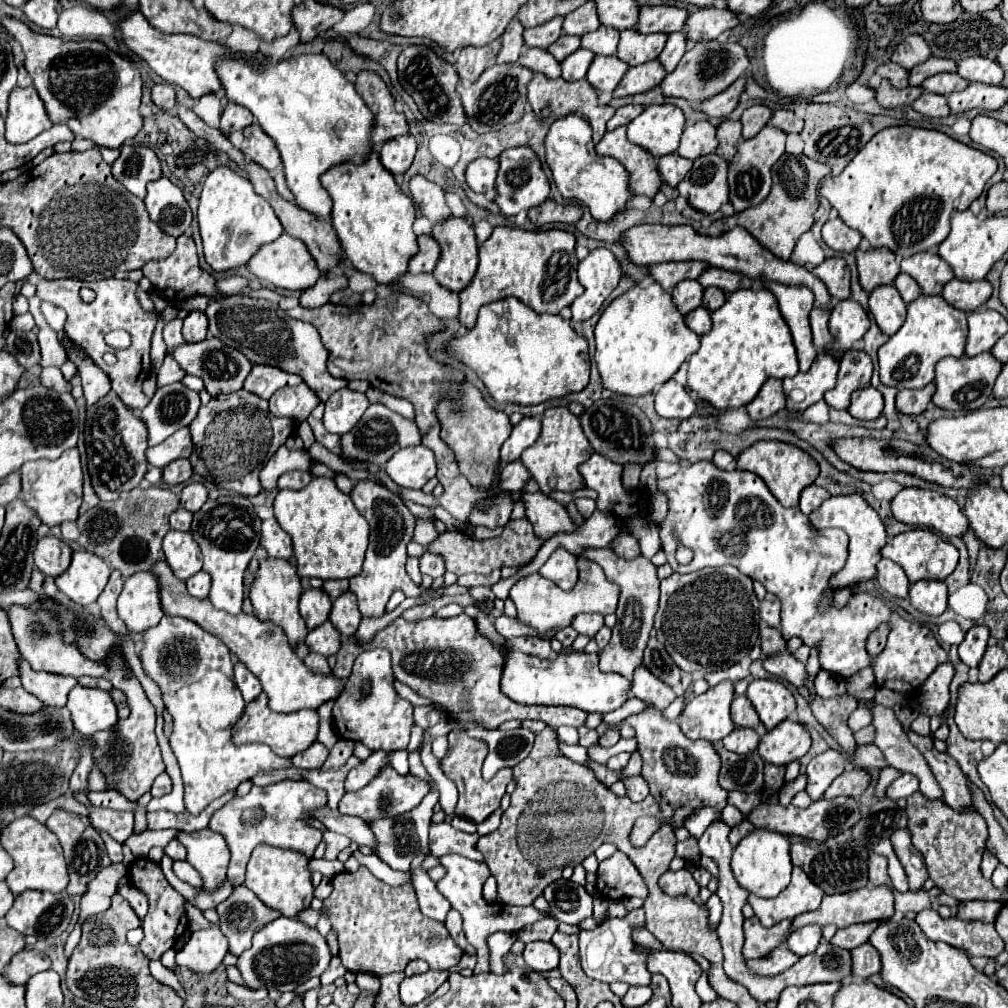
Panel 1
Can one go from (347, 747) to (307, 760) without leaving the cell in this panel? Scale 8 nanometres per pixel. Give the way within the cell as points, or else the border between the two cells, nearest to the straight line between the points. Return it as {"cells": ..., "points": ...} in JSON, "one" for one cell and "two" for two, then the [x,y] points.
{"cells":"two","points":[[321,770],[322,765],[326,762],[327,756],[329,755],[329,750]]}

